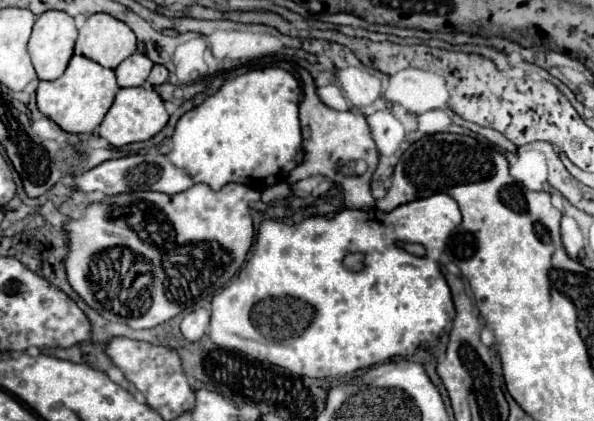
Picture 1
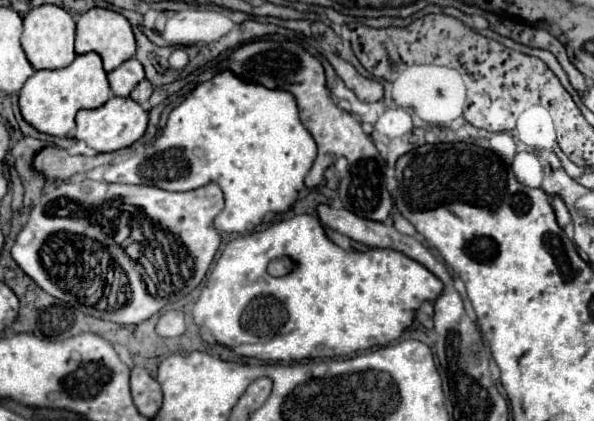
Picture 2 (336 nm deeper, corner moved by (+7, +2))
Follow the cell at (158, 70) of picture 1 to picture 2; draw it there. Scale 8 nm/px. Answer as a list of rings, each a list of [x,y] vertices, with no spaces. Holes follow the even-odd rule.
[[[143,79],[133,91],[131,91],[131,99],[133,101],[137,101],[137,103],[143,103],[143,101],[147,101],[149,97],[151,97],[151,93],[153,93],[153,85],[147,81],[147,79]]]

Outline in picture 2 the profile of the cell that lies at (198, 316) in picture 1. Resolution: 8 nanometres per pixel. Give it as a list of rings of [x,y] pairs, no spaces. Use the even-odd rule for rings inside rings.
[[[167,311],[161,315],[155,331],[161,337],[179,337],[185,333],[185,315],[183,311]]]

